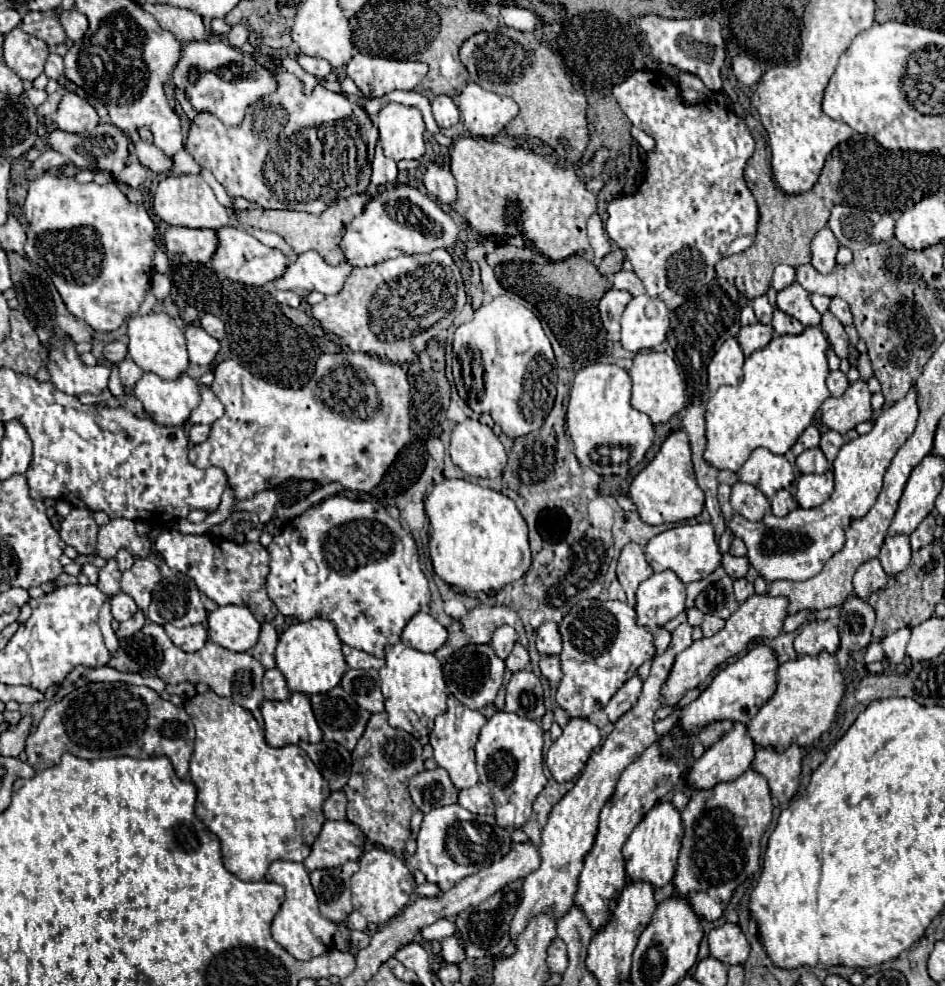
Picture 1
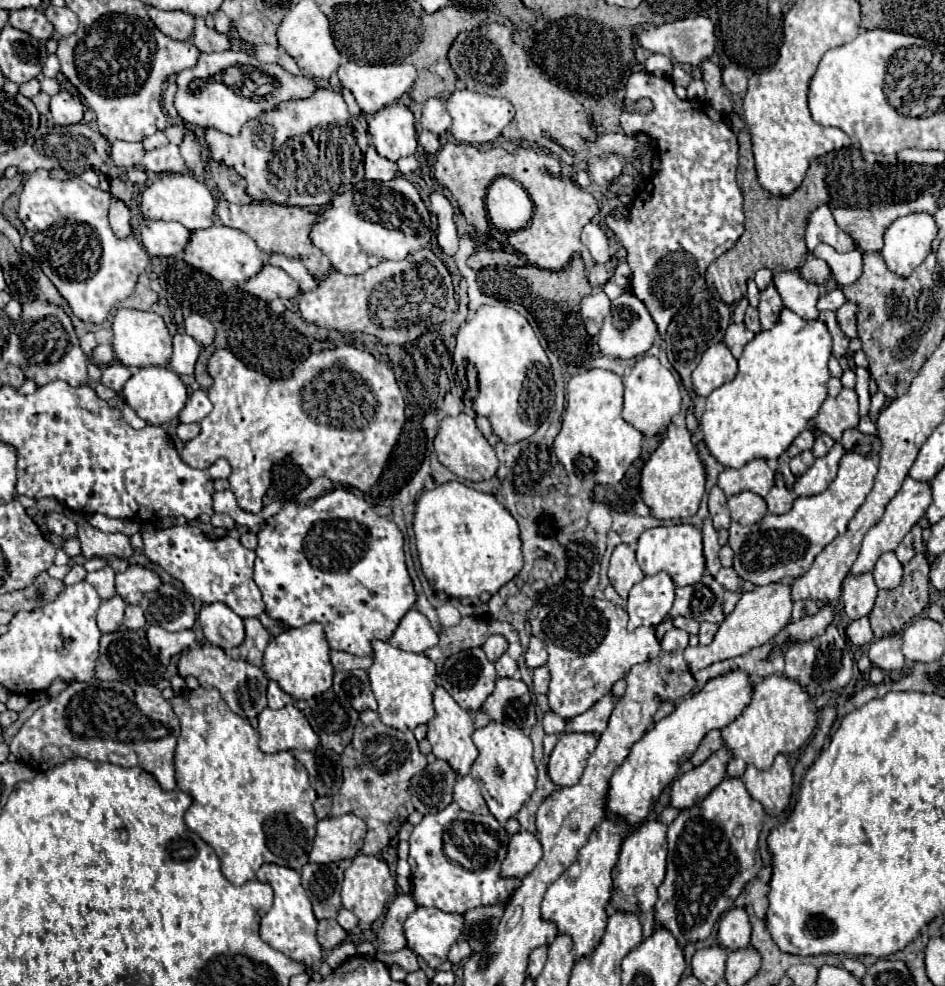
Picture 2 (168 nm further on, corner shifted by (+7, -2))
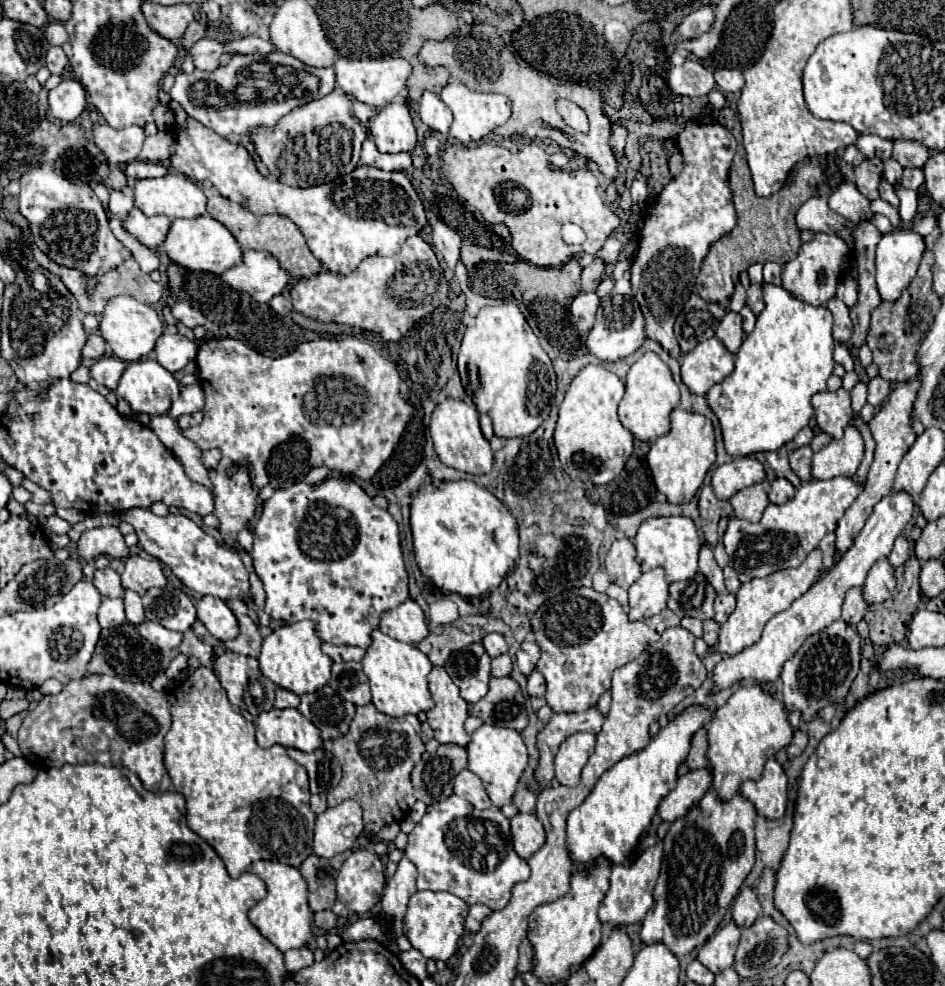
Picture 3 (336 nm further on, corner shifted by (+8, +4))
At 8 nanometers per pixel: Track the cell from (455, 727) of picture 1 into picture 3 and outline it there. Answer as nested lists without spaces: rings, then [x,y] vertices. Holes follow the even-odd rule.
[[[433,667],[433,671],[427,675],[427,681],[431,699],[435,701],[435,707],[427,711],[427,721],[435,733],[435,739],[439,743],[455,743],[459,747],[467,747],[471,735],[463,725],[469,713],[467,703],[459,697],[459,689],[453,685],[443,667]]]

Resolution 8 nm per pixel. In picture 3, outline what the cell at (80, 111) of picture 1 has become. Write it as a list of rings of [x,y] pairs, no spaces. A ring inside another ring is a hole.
[[[61,81],[49,91],[49,115],[59,121],[73,121],[85,109],[85,89],[79,81]]]

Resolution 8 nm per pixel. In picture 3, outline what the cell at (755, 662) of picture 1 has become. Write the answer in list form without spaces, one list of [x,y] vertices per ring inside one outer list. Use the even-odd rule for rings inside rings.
[[[689,705],[665,727],[661,727],[643,749],[623,757],[599,777],[587,799],[577,809],[573,809],[567,819],[567,847],[575,865],[593,863],[593,859],[599,855],[605,855],[609,863],[629,863],[633,859],[635,853],[631,851],[637,847],[641,835],[645,835],[647,827],[651,825],[659,801],[677,783],[677,769],[689,753],[693,735],[713,717],[715,711],[709,707]]]

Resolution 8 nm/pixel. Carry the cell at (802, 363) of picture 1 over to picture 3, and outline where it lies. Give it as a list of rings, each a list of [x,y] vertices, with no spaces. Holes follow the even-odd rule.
[[[763,285],[763,299],[765,309],[757,317],[755,329],[745,337],[741,349],[735,355],[737,367],[725,381],[713,385],[705,395],[707,405],[719,419],[725,451],[733,457],[777,451],[781,445],[791,441],[813,417],[811,397],[827,389],[825,383],[833,373],[835,363],[833,361],[835,341],[831,337],[833,317],[825,307],[811,307],[791,297],[787,291],[783,291],[783,287],[777,285]]]

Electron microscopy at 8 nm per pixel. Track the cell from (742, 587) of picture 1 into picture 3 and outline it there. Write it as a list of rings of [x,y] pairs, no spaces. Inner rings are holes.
[[[723,593],[715,599],[715,617],[713,619],[717,623],[725,623],[727,617],[733,613],[733,609],[735,609],[735,595]]]

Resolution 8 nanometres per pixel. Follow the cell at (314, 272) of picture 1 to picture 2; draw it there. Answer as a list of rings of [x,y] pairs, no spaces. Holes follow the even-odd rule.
[[[264,263],[262,271],[256,273],[256,277],[250,277],[242,289],[254,297],[260,297],[262,301],[272,301],[274,297],[294,299],[300,295],[298,283],[288,273],[284,273],[284,269],[270,263]]]

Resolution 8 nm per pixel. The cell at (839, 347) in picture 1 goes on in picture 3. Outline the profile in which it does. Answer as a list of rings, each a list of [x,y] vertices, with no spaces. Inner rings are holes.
[[[831,299],[827,303],[827,309],[833,313],[833,339],[837,343],[849,343],[851,333],[853,333],[853,325],[849,319],[849,307],[839,299]]]

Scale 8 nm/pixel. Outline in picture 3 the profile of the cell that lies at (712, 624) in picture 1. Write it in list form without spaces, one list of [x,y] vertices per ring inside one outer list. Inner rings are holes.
[[[715,619],[703,621],[703,641],[705,641],[709,647],[715,645],[717,635],[719,635],[719,623],[717,623]]]

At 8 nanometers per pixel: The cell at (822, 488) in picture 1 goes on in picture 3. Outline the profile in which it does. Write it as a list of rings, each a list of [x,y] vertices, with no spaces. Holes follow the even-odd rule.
[[[849,425],[841,439],[833,439],[827,447],[817,451],[811,461],[813,479],[833,479],[839,475],[853,475],[863,459],[863,439],[857,427]]]

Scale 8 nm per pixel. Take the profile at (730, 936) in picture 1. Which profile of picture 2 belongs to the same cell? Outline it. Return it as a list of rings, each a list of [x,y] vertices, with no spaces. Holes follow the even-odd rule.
[[[732,907],[718,927],[718,941],[726,949],[744,949],[750,945],[752,923],[744,907]]]

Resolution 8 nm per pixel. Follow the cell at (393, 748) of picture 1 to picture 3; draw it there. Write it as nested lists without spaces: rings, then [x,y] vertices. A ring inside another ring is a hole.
[[[369,703],[357,707],[347,735],[343,735],[339,741],[335,739],[323,745],[339,759],[343,767],[343,779],[327,795],[329,807],[335,807],[347,799],[357,801],[363,809],[365,833],[369,841],[373,841],[387,823],[397,819],[401,823],[409,815],[409,809],[415,803],[409,775],[425,751],[415,725],[411,725],[407,719],[387,717],[379,713],[373,703]]]

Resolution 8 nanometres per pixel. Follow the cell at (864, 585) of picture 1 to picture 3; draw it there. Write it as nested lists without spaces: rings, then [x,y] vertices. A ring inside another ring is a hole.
[[[851,587],[845,595],[845,603],[843,603],[843,621],[849,625],[857,625],[865,613],[867,613],[869,605],[863,599],[863,587]]]

